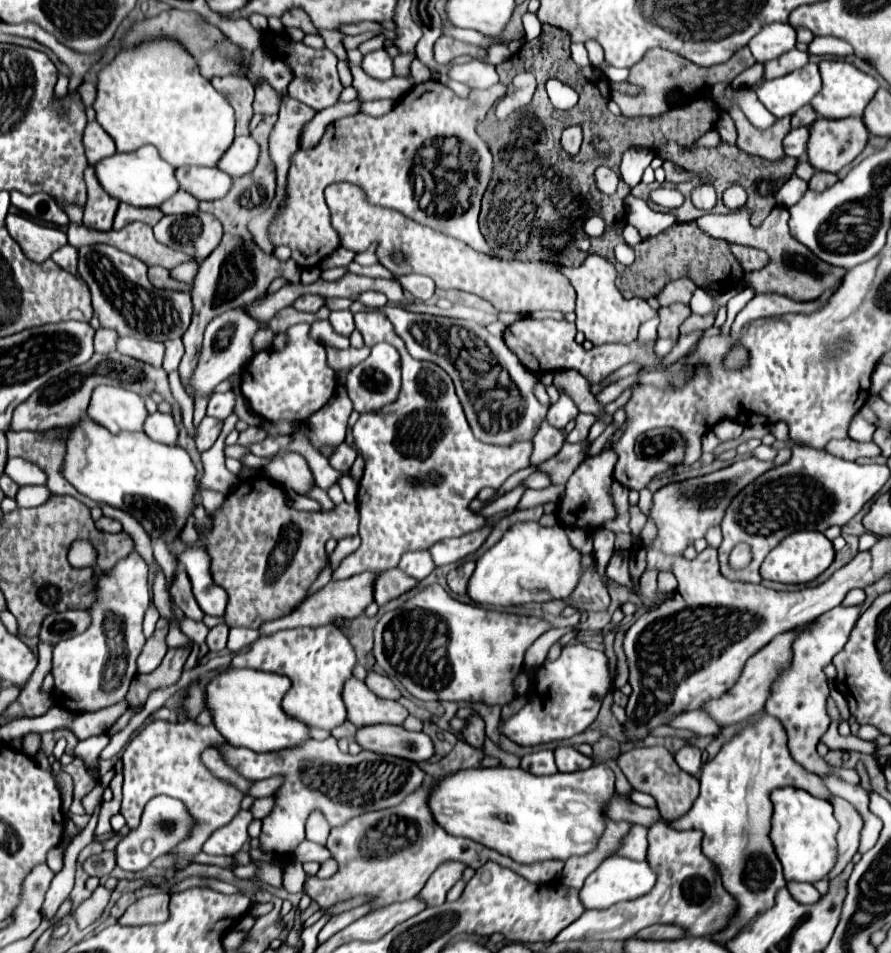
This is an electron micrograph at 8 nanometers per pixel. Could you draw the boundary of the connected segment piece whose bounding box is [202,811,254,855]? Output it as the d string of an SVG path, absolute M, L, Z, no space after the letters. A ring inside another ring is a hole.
M240 811L232 819L232 823L216 829L208 837L202 851L210 853L210 855L236 855L248 839L248 825L252 819L254 817L250 811Z

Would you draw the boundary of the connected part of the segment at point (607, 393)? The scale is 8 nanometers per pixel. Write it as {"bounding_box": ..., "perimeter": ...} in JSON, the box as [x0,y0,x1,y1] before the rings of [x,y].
{"bounding_box":[598,377,634,405],"perimeter":[[[628,377],[628,379],[620,379],[620,381],[616,381],[616,383],[612,383],[612,385],[608,385],[600,395],[598,395],[598,401],[600,403],[604,403],[604,405],[608,405],[608,403],[612,403],[612,401],[616,401],[620,395],[622,395],[622,391],[626,389],[626,387],[630,387],[634,383],[634,377]]]}

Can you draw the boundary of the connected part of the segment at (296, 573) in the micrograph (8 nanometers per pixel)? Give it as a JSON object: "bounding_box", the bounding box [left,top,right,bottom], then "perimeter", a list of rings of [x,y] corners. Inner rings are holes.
{"bounding_box":[198,475,358,629],"perimeter":[[[254,475],[228,493],[220,515],[212,515],[214,527],[206,537],[200,537],[198,547],[206,547],[212,557],[212,579],[216,585],[226,589],[228,607],[226,607],[226,625],[228,627],[248,627],[258,629],[264,621],[280,619],[298,607],[300,601],[306,599],[308,589],[318,579],[322,569],[328,565],[328,555],[324,545],[330,537],[344,539],[358,535],[358,509],[356,505],[340,503],[330,511],[298,511],[288,503],[288,497],[280,485],[270,481],[268,477]]]}

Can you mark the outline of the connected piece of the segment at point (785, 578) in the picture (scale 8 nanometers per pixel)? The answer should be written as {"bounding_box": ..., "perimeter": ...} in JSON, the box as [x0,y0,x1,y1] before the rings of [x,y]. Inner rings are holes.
{"bounding_box":[760,531,834,583],"perimeter":[[[796,531],[792,535],[788,535],[786,539],[782,539],[764,559],[762,567],[760,567],[760,575],[762,579],[768,581],[780,581],[780,583],[808,583],[812,579],[816,579],[824,569],[828,569],[828,565],[834,559],[834,549],[832,549],[832,541],[818,531]]]}

